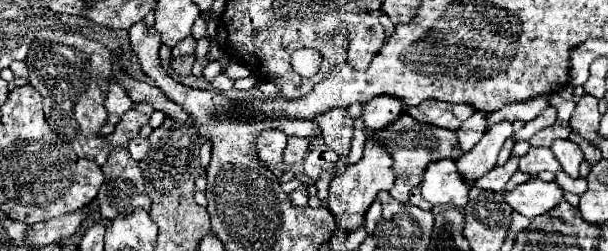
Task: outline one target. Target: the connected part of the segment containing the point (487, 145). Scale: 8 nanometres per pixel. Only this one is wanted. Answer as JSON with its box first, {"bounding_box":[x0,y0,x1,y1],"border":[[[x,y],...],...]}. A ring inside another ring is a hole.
{"bounding_box":[455,123,513,187],"border":[[[499,123],[491,129],[487,129],[483,139],[469,153],[465,153],[461,159],[455,161],[459,173],[469,183],[469,187],[473,187],[479,177],[483,177],[487,171],[491,171],[495,167],[497,155],[501,151],[503,143],[507,141],[507,137],[511,137],[511,135],[513,135],[511,123]]]}

